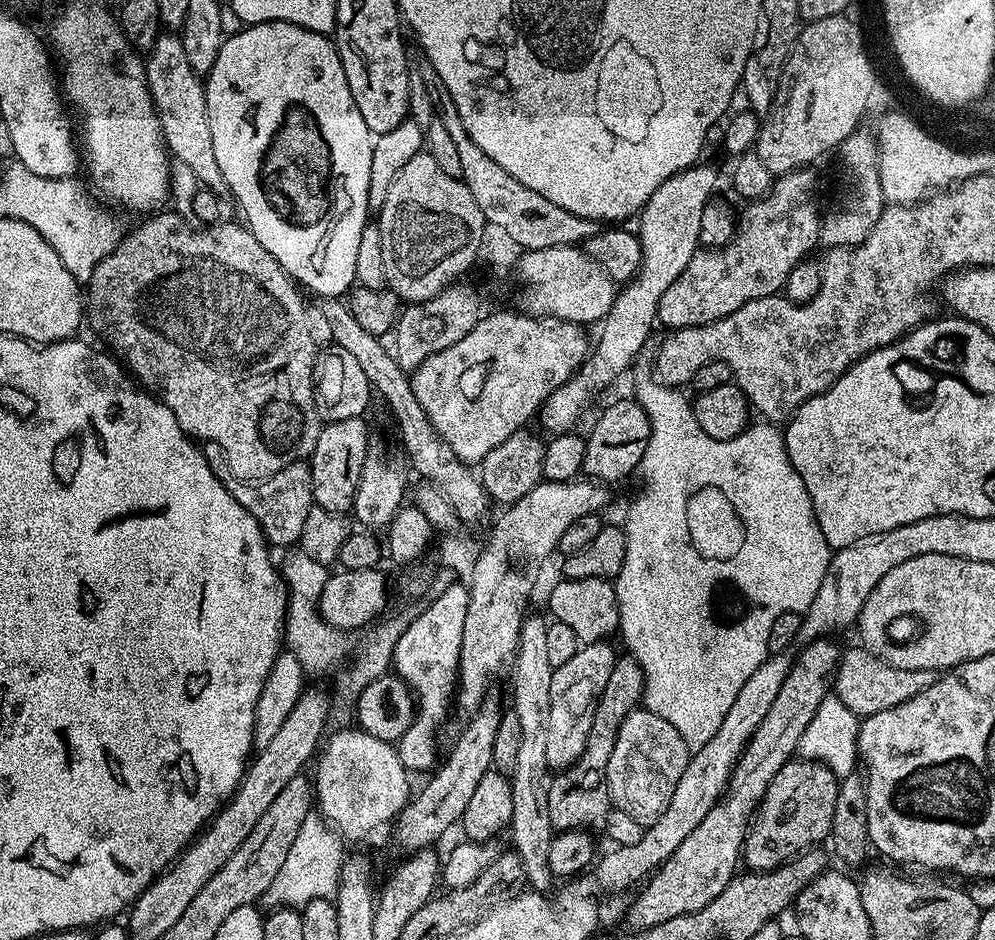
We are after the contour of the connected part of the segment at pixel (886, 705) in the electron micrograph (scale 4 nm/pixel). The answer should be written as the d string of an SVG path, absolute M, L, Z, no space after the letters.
M855 646L843 653L840 665L836 671L834 694L857 717L873 716L882 710L890 710L910 698L914 694L922 694L926 686L930 686L937 677L937 673L930 670L902 670L898 666L888 664L875 656L863 646Z

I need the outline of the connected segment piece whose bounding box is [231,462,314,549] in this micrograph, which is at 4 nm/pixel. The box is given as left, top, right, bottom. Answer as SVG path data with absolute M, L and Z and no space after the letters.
M294 462L278 474L268 477L267 480L240 482L235 486L237 488L231 489L232 497L238 502L242 502L242 506L246 506L246 510L250 510L250 514L254 514L264 539L268 541L269 545L276 547L277 544L278 547L287 549L299 541L302 526L306 522L306 514L314 506L312 470L307 463Z

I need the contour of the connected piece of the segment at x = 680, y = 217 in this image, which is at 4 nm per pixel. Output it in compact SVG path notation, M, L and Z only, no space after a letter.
M698 162L689 165L688 169L676 172L666 182L662 182L654 194L650 196L644 207L638 214L639 226L636 226L636 233L640 239L642 250L642 262L640 268L627 285L623 285L616 295L615 301L611 304L610 310L604 317L601 326L602 332L598 342L593 345L588 359L579 366L575 375L571 376L565 383L554 390L542 405L538 421L548 434L559 434L571 431L578 418L583 414L588 404L604 389L606 389L616 378L620 377L632 364L636 356L645 346L653 326L656 326L662 294L666 292L677 280L682 270L689 265L690 258L696 253L700 246L699 223L702 222L702 211L713 197L713 190L718 184L718 172L714 165L706 162Z

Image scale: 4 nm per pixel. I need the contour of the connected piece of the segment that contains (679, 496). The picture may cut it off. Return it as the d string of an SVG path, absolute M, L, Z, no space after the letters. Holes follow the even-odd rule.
M651 375L644 376L636 384L634 392L635 400L640 403L642 410L646 410L646 418L650 418L650 438L646 446L646 454L642 454L642 462L638 469L638 476L644 479L644 485L640 488L640 497L628 508L624 516L622 527L626 534L626 562L622 570L614 578L616 586L616 597L618 598L618 612L620 614L620 627L618 629L619 639L624 639L627 651L633 659L640 664L644 672L644 695L642 697L643 707L649 712L658 714L658 718L666 718L678 734L687 742L689 749L701 748L714 734L718 734L718 726L722 726L722 718L726 718L726 710L734 706L734 698L738 698L738 690L742 690L746 678L762 666L762 662L768 659L768 643L770 642L770 626L774 626L781 614L787 612L805 613L814 602L814 594L818 594L818 586L822 586L822 578L826 578L826 570L832 561L833 549L828 547L826 538L818 526L816 516L812 512L812 499L806 490L806 482L794 470L794 466L788 457L788 451L784 445L783 431L772 422L749 423L741 436L735 436L729 440L710 438L702 426L698 426L696 409L691 399L683 396L680 388L672 388L669 384L661 384L659 380ZM706 492L714 492L724 498L728 504L738 530L738 548L728 556L716 556L712 552L702 550L702 538L706 538L706 532L702 536L702 514L706 524Z

